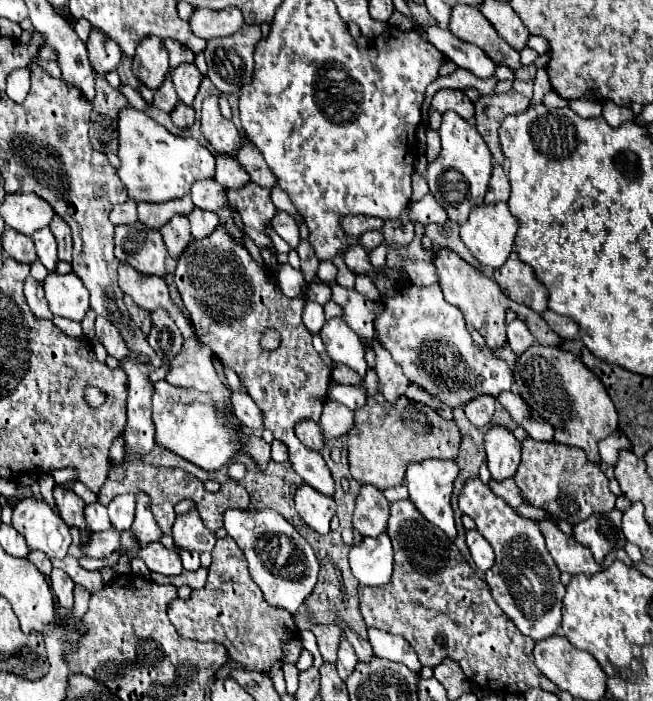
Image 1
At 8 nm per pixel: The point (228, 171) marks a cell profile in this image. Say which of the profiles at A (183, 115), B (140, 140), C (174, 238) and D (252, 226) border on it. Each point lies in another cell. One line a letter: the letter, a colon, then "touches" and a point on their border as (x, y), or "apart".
A: apart
B: touches (214, 168)
C: apart
D: touches (238, 187)

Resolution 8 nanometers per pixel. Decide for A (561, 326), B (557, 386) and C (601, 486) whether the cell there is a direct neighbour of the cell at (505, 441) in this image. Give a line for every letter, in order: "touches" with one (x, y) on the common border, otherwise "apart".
A: apart
B: apart
C: touches (519, 462)

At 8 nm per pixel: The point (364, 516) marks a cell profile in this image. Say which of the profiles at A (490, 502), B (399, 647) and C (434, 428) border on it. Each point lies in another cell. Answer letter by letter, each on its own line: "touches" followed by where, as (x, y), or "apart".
A: apart
B: apart
C: touches (372, 485)

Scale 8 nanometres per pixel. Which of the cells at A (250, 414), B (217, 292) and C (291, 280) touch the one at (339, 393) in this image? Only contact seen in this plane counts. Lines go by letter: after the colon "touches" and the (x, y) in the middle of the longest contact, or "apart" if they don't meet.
A: apart
B: touches (327, 389)
C: apart

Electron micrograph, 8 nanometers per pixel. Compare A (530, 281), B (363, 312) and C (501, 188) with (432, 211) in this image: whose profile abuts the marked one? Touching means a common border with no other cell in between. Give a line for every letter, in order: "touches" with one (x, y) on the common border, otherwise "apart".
A: apart
B: apart
C: apart

